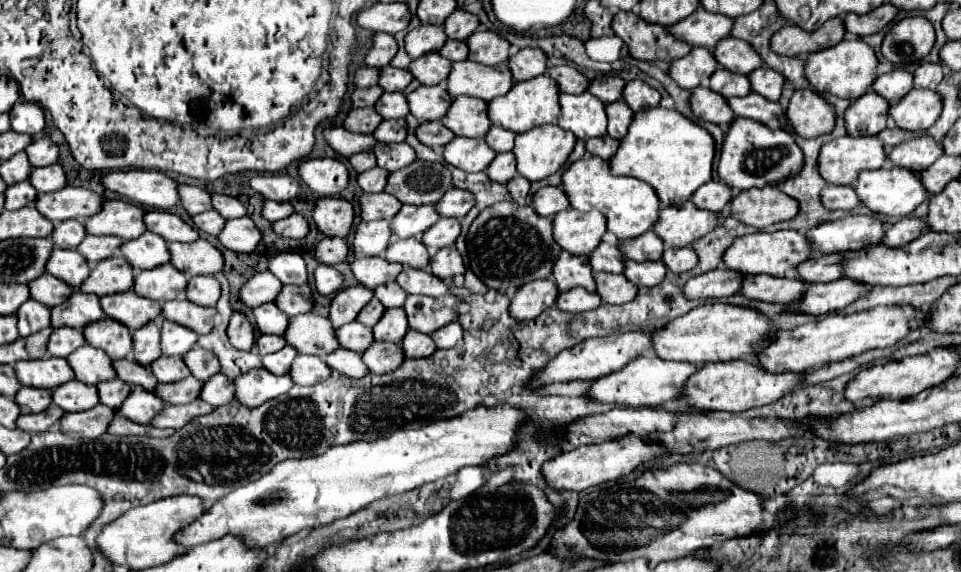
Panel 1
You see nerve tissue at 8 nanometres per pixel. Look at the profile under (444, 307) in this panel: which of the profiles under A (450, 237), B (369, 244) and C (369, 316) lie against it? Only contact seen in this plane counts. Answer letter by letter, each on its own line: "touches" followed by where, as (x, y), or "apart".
A: apart
B: apart
C: apart

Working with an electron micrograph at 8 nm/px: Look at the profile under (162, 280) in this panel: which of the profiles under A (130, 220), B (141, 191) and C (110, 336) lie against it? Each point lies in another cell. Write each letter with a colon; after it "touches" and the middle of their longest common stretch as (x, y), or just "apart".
A: apart
B: apart
C: apart

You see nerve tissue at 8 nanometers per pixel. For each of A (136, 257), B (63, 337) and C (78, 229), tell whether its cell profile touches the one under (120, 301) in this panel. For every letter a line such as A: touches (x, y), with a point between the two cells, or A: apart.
A: apart
B: apart
C: apart

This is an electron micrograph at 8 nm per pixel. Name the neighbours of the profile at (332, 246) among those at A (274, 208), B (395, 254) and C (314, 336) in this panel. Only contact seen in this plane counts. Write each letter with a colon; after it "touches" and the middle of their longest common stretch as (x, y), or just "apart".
A: apart
B: apart
C: apart

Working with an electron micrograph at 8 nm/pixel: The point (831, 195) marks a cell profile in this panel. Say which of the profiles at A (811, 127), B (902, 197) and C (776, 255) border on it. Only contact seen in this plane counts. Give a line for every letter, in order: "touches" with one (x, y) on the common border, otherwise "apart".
A: apart
B: touches (857, 194)
C: apart

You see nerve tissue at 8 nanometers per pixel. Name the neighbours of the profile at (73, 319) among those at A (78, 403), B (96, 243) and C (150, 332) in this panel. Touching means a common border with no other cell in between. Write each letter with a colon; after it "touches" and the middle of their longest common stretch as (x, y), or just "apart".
A: apart
B: apart
C: apart

